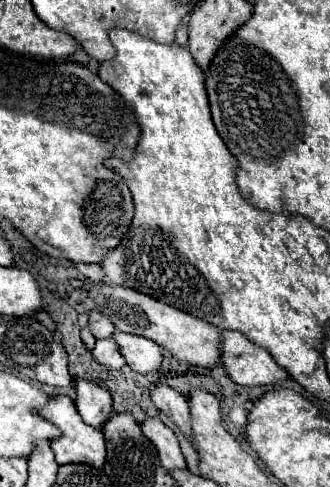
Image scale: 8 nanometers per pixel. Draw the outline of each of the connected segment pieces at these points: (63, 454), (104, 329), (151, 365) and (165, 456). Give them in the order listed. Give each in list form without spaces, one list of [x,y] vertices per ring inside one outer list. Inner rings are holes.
[[[56,395],[56,397],[50,397],[48,403],[44,407],[40,407],[36,413],[40,413],[46,421],[54,423],[58,429],[60,429],[60,437],[56,437],[56,441],[50,441],[50,447],[52,451],[56,453],[56,461],[58,465],[66,465],[66,463],[88,463],[92,467],[102,467],[104,465],[104,455],[106,455],[106,449],[104,449],[104,435],[100,429],[94,429],[90,425],[86,425],[80,417],[80,413],[76,411],[76,405],[70,397],[66,395]]]
[[[88,311],[88,327],[96,339],[106,339],[116,331],[110,319],[98,311]]]
[[[116,331],[112,335],[112,339],[116,341],[116,345],[130,369],[134,369],[138,373],[152,373],[152,371],[160,369],[160,363],[164,359],[164,349],[160,345],[156,345],[154,341],[138,337],[138,335],[122,333],[122,331]]]
[[[158,417],[146,419],[144,423],[140,423],[140,427],[142,427],[144,437],[148,437],[156,445],[164,469],[184,469],[186,467],[176,435]]]

